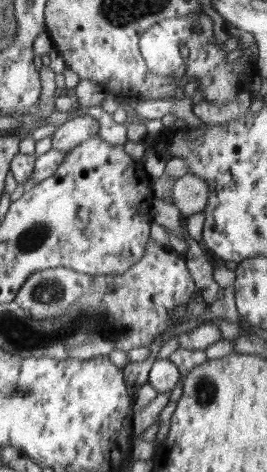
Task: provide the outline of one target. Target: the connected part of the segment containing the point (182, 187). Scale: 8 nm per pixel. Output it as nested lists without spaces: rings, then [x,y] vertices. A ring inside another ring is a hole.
[[[187,173],[173,185],[171,203],[179,209],[183,217],[204,211],[209,200],[209,185],[199,175]]]

